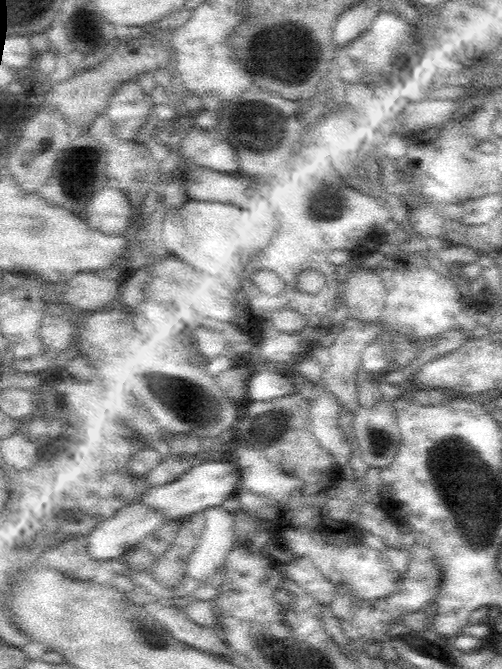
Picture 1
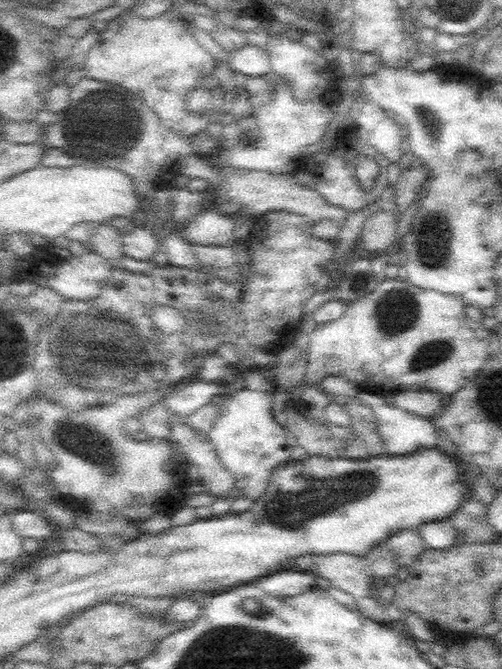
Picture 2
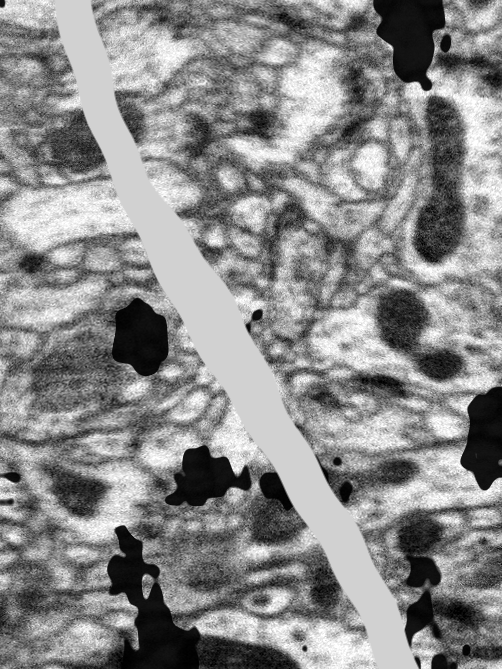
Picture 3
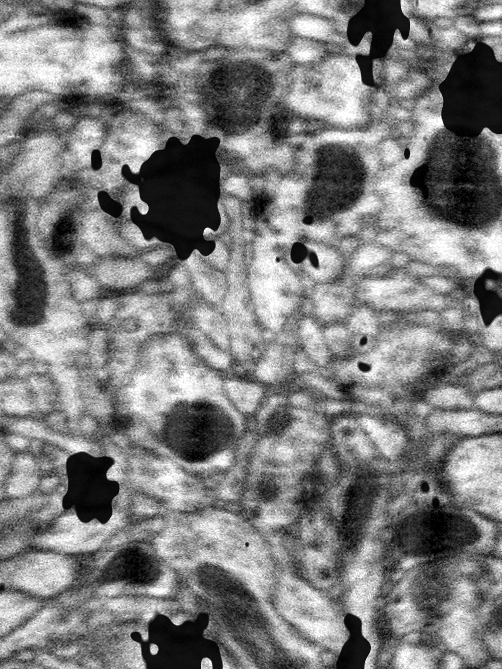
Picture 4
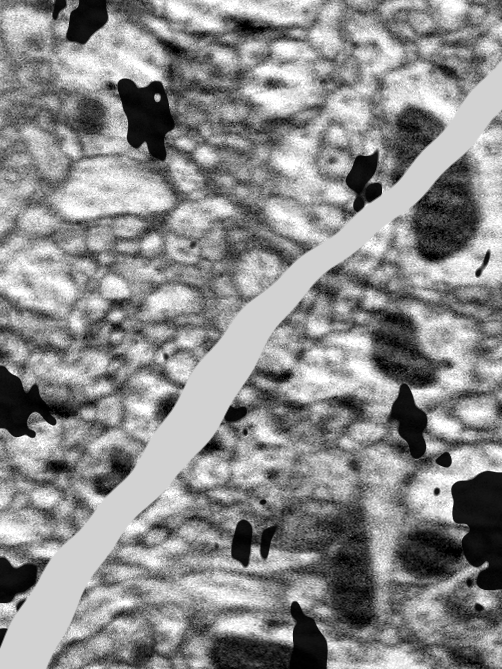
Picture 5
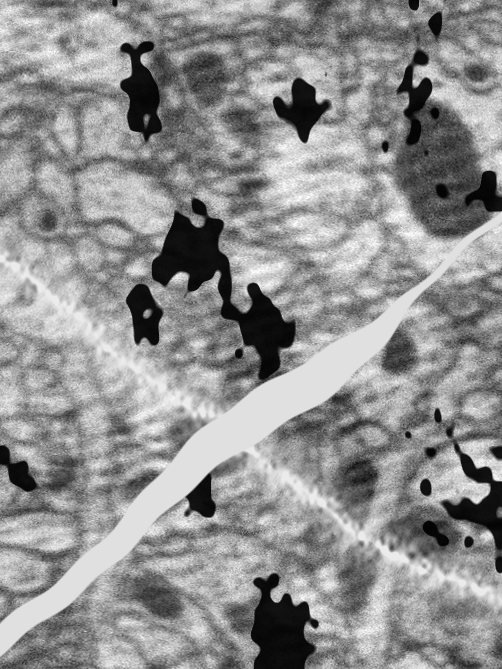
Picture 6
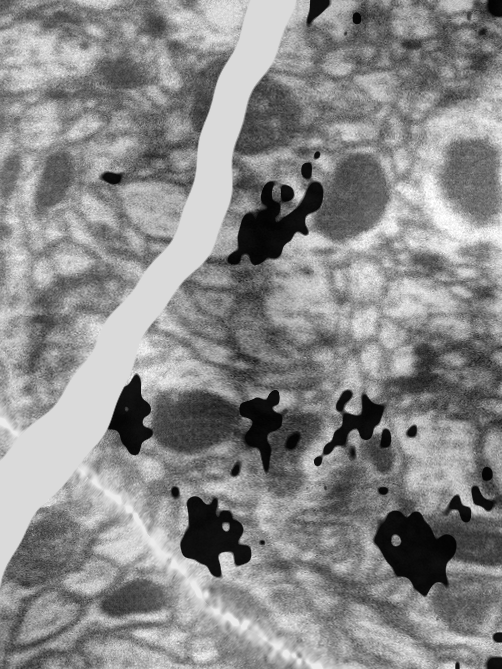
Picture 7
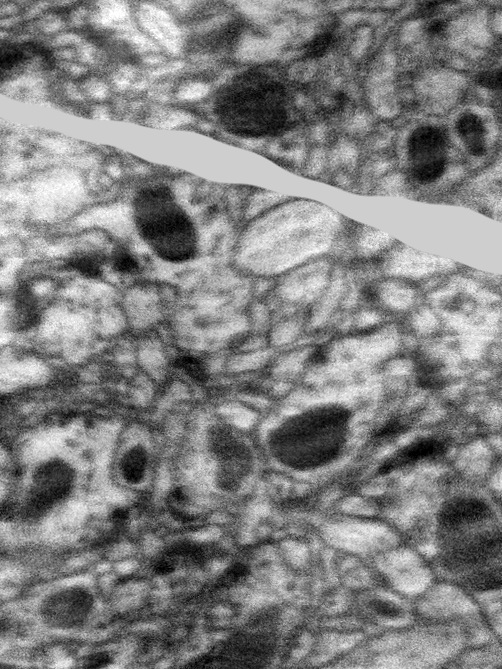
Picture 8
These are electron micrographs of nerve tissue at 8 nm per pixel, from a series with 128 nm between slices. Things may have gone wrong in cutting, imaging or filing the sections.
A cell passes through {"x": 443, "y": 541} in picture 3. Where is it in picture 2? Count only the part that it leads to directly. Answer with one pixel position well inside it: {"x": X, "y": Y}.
{"x": 350, "y": 573}

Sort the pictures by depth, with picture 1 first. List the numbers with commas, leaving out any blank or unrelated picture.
1, 8, 7, 4, 6, 5, 3, 2

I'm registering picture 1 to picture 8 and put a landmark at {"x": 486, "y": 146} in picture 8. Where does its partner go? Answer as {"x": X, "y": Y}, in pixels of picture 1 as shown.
{"x": 16, "y": 180}

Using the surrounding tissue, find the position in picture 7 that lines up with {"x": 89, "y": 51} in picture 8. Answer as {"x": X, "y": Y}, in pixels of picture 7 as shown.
{"x": 430, "y": 63}

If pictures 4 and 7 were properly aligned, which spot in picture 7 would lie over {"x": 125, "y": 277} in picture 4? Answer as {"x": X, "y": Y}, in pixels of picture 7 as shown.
{"x": 83, "y": 259}

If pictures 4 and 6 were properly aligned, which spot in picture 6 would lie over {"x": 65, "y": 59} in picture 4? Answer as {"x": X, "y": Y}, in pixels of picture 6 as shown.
{"x": 57, "y": 46}

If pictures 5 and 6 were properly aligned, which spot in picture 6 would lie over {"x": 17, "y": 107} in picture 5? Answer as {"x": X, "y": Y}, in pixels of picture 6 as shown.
{"x": 3, "y": 105}

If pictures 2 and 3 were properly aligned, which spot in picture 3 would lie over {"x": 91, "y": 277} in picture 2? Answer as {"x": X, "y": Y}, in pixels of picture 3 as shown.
{"x": 82, "y": 295}

